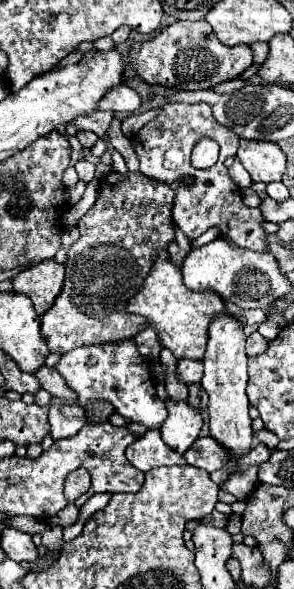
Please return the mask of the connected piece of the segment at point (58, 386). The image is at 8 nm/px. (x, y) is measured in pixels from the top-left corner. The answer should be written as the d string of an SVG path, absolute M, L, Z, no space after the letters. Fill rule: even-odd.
M42 366L42 368L38 368L36 378L38 378L40 386L46 392L50 392L52 396L60 396L60 398L74 398L76 396L76 392L66 386L66 382L62 380L62 376L60 376L60 372L56 368Z

